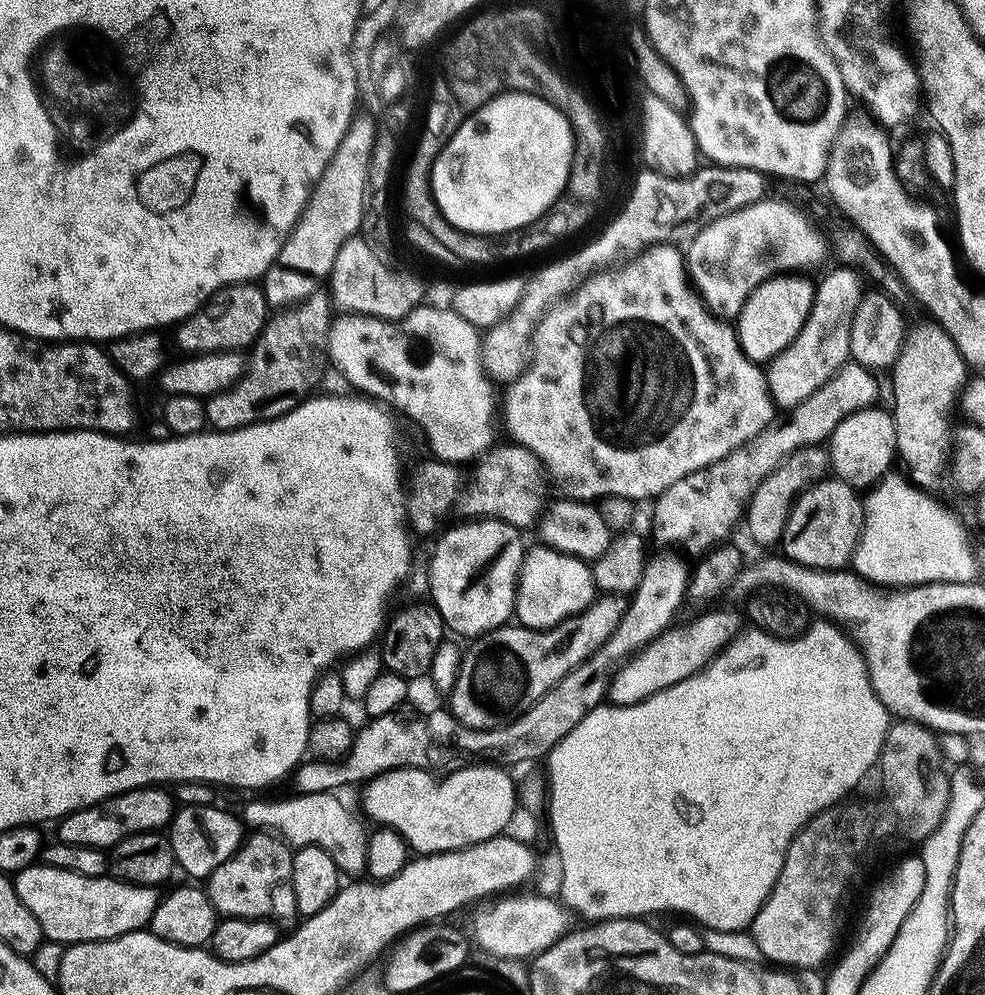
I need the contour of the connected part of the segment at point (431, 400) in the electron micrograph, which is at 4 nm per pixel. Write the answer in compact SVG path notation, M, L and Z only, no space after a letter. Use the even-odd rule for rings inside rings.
M430 304L420 305L415 311L411 312L402 321L388 321L374 319L372 316L349 316L347 314L339 315L332 323L330 332L330 346L328 347L329 363L342 374L343 378L365 397L375 399L379 403L394 409L397 413L402 412L408 416L414 423L418 424L427 434L432 450L431 455L444 464L454 464L465 466L464 464L474 460L477 461L486 456L496 445L496 428L494 426L494 412L498 410L498 392L494 390L495 383L487 375L484 369L483 361L483 337L481 331L464 320L452 308L436 308Z

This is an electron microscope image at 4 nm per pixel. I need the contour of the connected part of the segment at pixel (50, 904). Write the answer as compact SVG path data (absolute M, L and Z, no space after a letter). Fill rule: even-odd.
M43 862L15 873L14 883L22 906L38 918L45 937L53 944L65 946L117 940L126 934L143 932L151 925L162 899L160 888L124 884L108 876L86 878L70 870L49 868Z

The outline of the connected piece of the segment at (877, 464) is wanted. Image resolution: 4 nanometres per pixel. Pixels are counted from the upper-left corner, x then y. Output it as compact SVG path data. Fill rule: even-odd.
M873 406L847 417L830 439L830 455L835 475L853 488L868 490L879 485L893 471L892 463L898 460L893 413Z

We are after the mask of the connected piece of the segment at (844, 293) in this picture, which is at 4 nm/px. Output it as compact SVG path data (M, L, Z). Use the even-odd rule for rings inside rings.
M840 266L837 269L837 272L830 273L824 281L819 281L816 301L802 334L798 334L791 346L767 365L768 393L772 395L777 409L797 408L816 391L822 390L836 373L849 363L852 354L850 330L854 314L866 295L866 287L864 288L860 281L861 273L855 268Z

